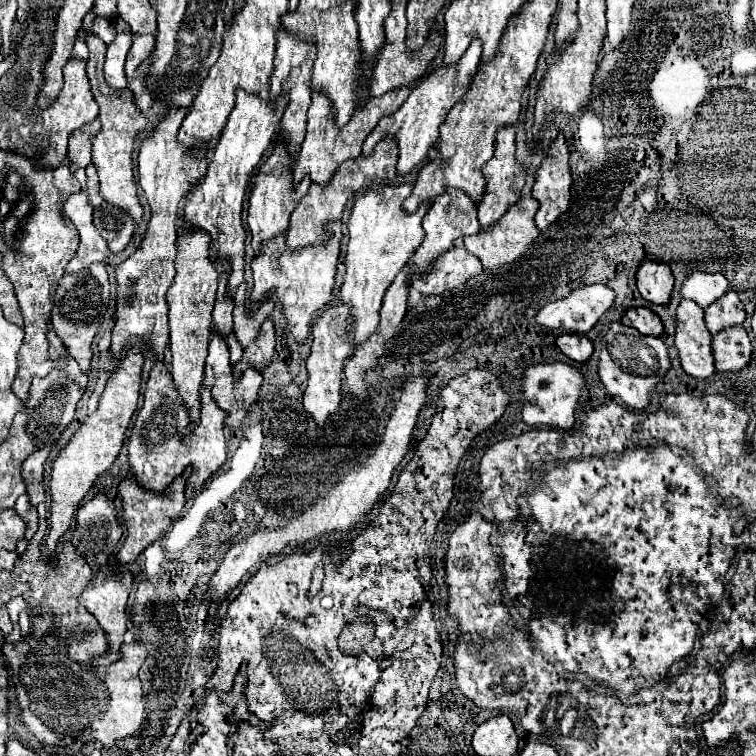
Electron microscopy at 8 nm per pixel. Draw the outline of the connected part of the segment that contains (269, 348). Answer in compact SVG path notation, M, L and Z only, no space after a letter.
M269 317L261 325L255 341L243 349L243 359L239 359L235 363L233 373L239 377L243 373L243 369L247 369L247 367L255 367L261 371L271 361L273 353L275 353L275 329L273 329L273 321Z

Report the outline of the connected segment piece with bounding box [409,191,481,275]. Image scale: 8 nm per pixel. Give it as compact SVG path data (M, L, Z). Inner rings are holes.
M445 191L445 195L437 199L437 203L431 203L431 209L423 217L423 229L425 229L425 239L409 259L411 275L415 271L427 271L435 257L439 257L441 253L449 251L449 247L453 247L453 241L457 237L477 235L477 231L481 231L481 225L477 219L477 205L467 195L461 195L461 191Z

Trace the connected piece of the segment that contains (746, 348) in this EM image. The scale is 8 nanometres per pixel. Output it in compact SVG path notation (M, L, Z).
M729 327L711 341L717 371L739 371L751 361L751 341L743 327Z

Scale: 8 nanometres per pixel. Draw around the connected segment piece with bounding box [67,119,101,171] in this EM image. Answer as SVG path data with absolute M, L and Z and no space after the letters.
M93 119L85 127L73 131L69 137L69 151L67 157L71 161L71 171L77 171L79 167L91 165L91 137L101 129L99 119Z

